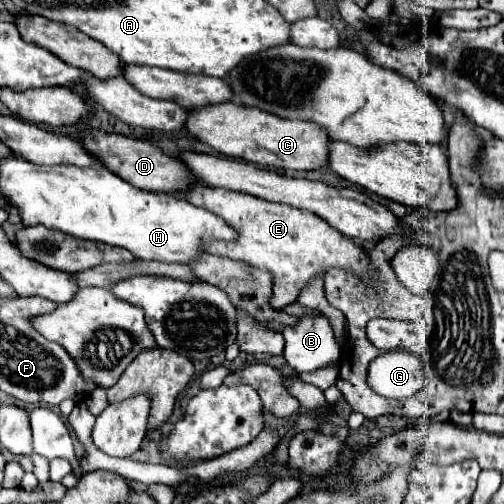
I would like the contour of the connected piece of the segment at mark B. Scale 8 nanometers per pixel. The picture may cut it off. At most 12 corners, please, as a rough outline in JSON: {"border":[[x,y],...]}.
{"border":[[321,313],[283,329],[283,357],[299,373],[341,355]]}

